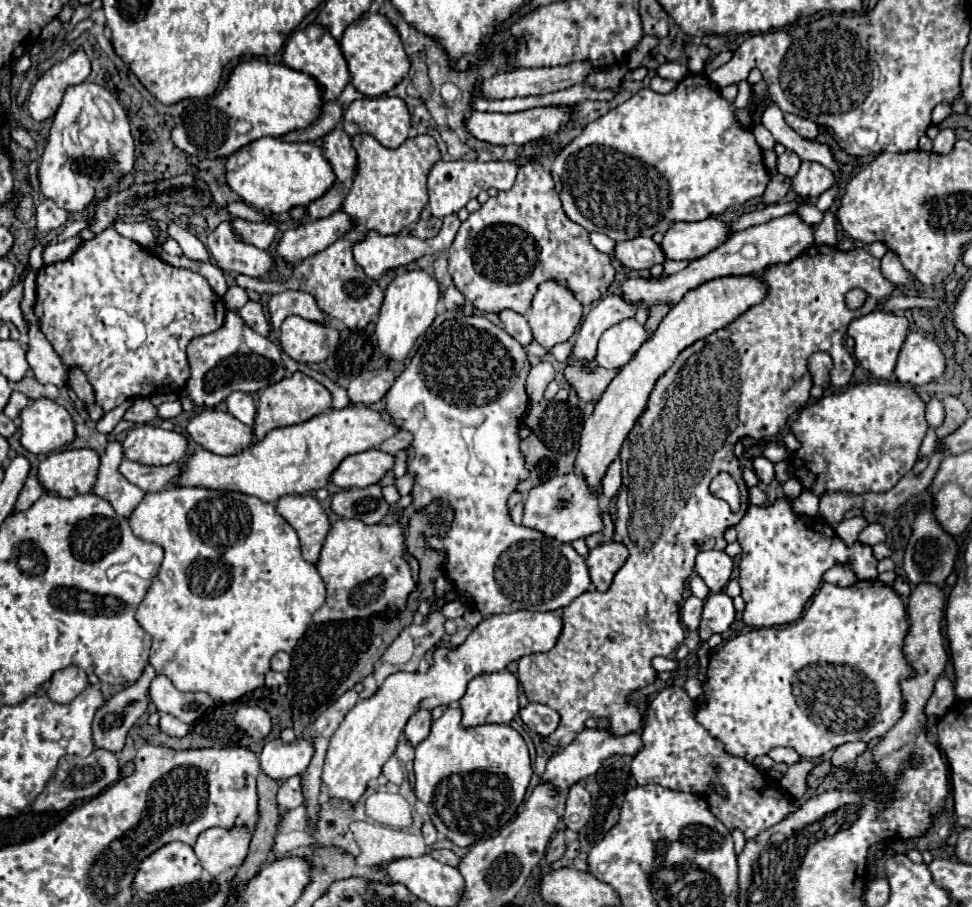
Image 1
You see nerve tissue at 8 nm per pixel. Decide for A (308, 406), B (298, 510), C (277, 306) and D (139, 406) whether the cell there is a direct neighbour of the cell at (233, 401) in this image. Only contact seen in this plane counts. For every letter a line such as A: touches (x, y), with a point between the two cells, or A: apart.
A: touches (255, 414)
B: apart
C: apart
D: apart

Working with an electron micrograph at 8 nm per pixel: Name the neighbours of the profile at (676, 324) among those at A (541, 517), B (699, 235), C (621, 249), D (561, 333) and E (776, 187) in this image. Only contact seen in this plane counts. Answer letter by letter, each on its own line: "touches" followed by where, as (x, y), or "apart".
A: touches (585, 484)
B: apart
C: apart
D: apart
E: apart

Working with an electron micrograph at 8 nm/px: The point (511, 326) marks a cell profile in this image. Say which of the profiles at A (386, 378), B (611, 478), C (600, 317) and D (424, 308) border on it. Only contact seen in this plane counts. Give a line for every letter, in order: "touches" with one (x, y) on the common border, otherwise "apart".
A: apart
B: apart
C: apart
D: apart

